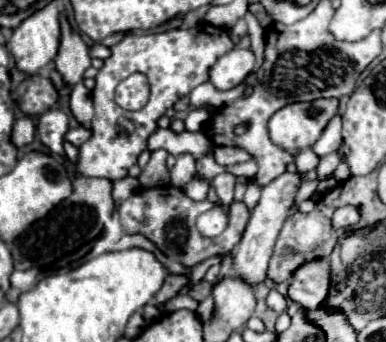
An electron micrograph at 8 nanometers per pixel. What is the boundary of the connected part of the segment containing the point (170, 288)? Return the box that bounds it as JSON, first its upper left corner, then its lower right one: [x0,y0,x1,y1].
[156,274,188,302]

